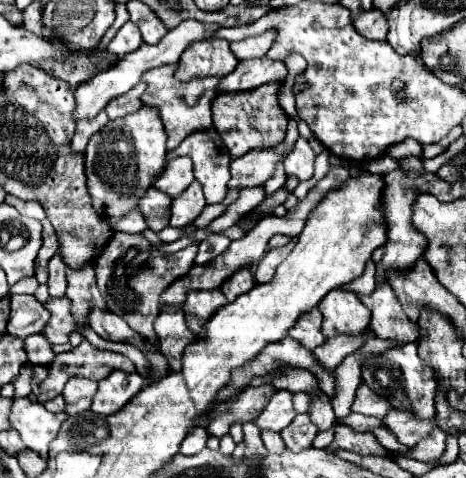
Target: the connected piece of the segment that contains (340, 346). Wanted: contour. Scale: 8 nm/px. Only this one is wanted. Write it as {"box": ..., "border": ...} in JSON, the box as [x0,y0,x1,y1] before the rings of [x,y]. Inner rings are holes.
{"box":[313,331,375,369],"border":[[[363,331],[359,335],[335,335],[327,339],[323,345],[319,345],[313,353],[315,353],[315,359],[325,369],[335,369],[343,361],[343,357],[355,353],[361,345],[365,345],[373,337],[375,335],[371,331]]]}

